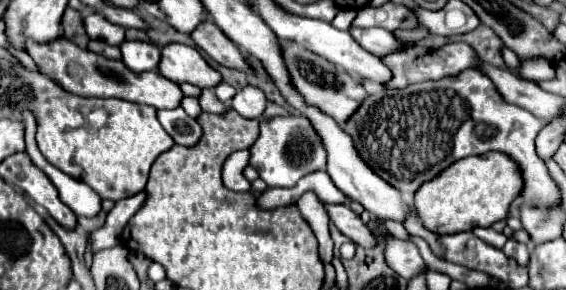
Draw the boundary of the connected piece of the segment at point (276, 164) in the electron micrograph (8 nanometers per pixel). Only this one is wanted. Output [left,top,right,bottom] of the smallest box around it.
[249,117,327,187]

